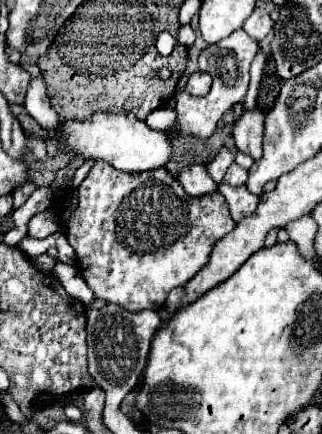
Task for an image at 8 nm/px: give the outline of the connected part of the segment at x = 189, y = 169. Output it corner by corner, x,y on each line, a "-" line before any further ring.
192,163
186,165
180,175
178,181
182,183
184,191
192,197
202,197
202,195
212,195
218,191
218,183
208,175
206,167
200,163

